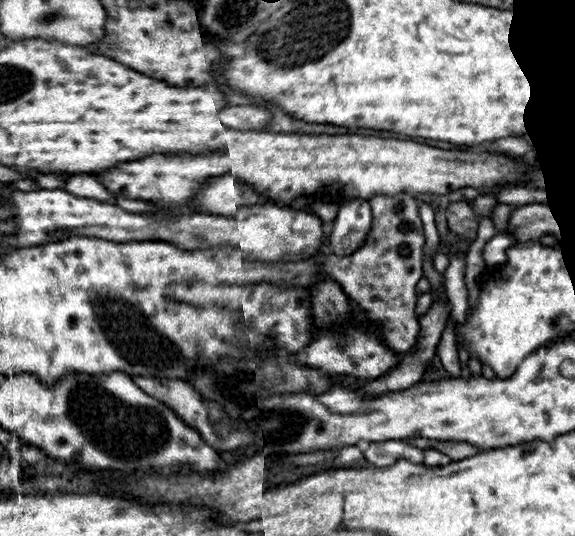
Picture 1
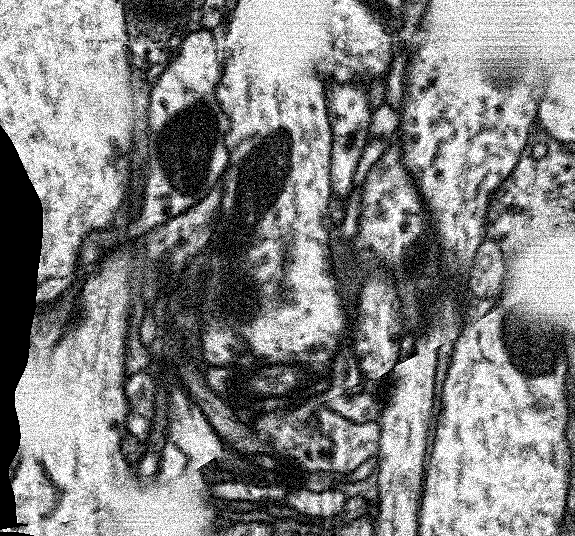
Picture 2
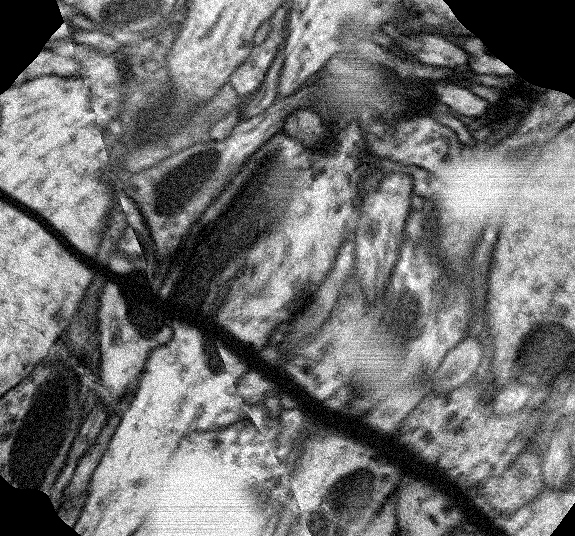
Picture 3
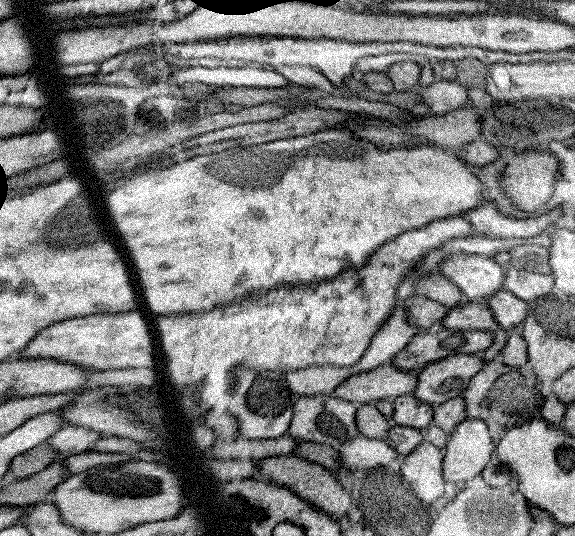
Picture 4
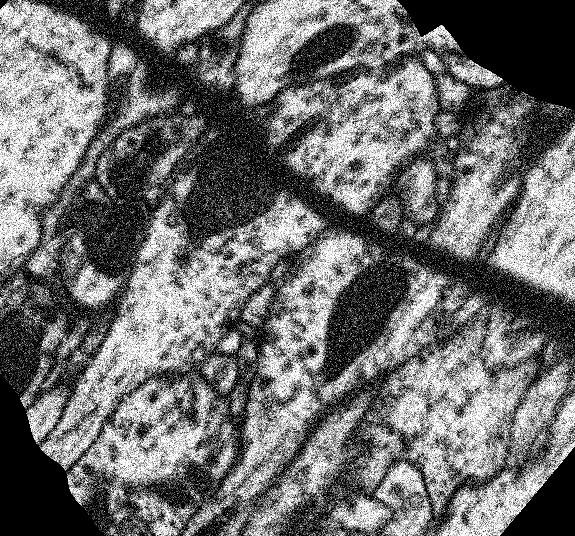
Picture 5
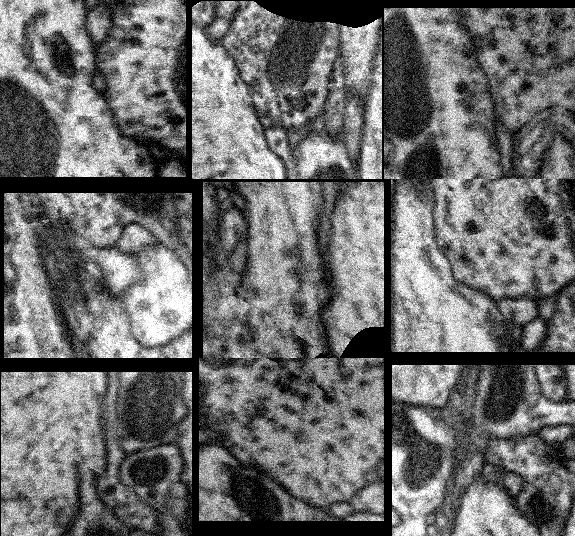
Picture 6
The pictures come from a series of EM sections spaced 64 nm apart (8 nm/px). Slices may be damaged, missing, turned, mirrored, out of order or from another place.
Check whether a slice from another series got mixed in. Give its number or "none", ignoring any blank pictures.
4

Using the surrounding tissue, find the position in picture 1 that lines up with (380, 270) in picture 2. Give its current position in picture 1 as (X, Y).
(222, 194)

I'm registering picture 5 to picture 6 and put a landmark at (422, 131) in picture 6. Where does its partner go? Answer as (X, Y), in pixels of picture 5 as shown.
(408, 276)

